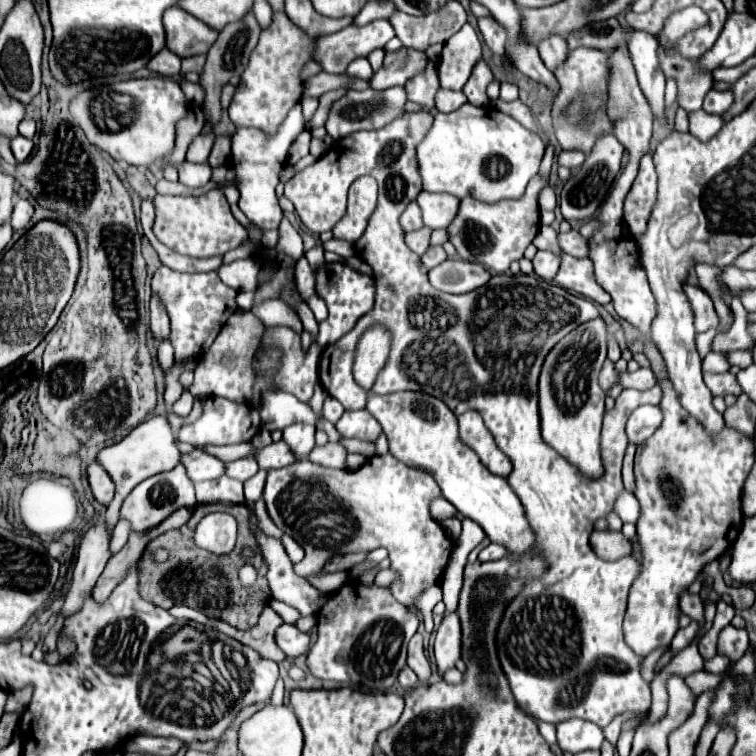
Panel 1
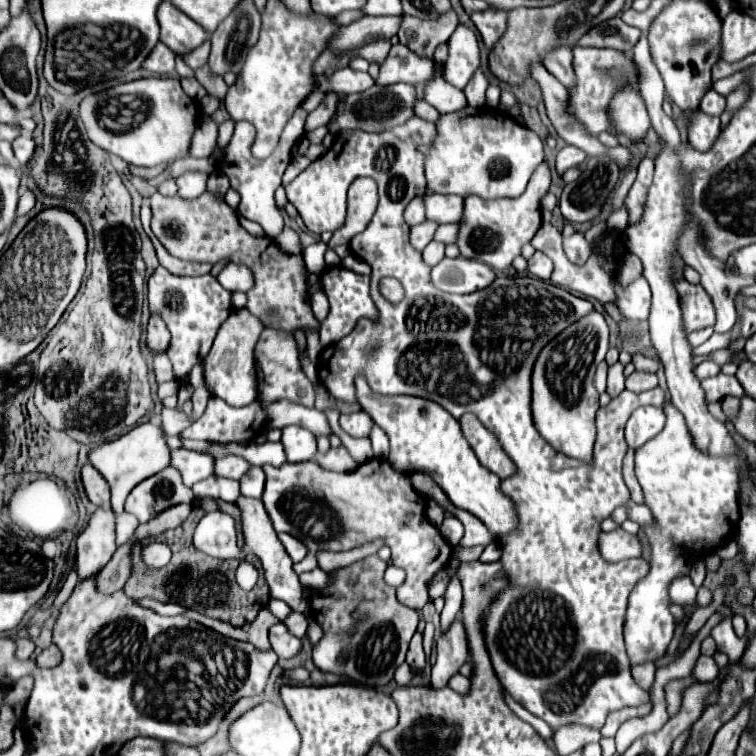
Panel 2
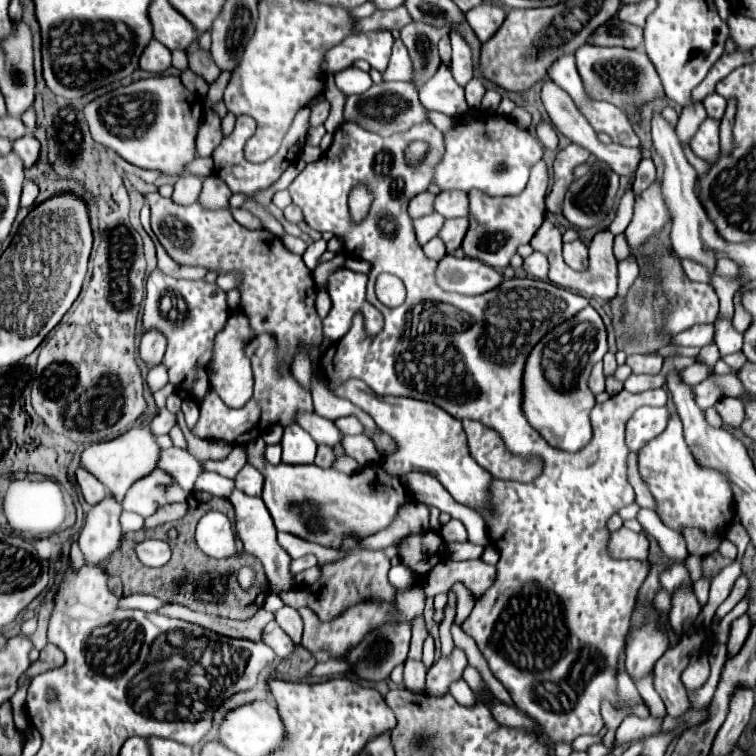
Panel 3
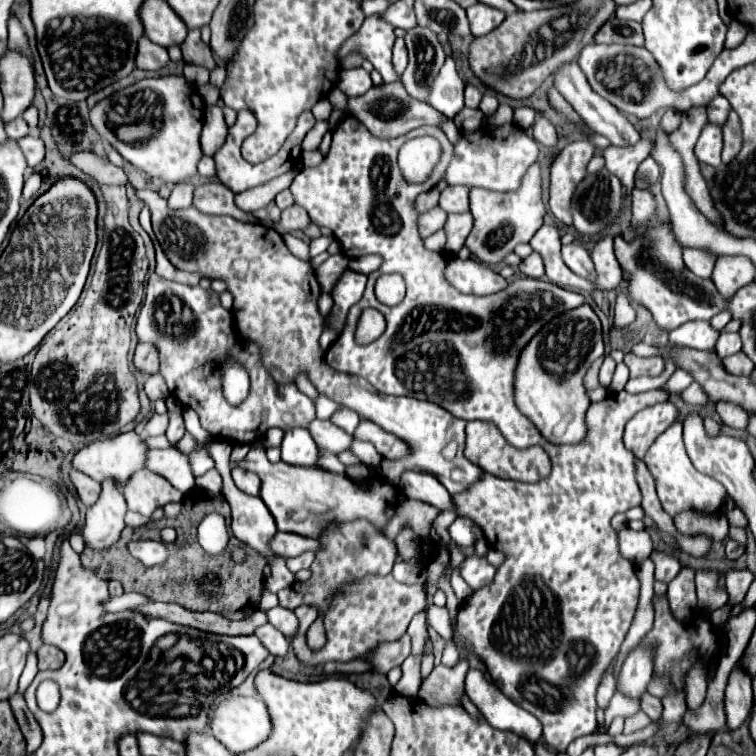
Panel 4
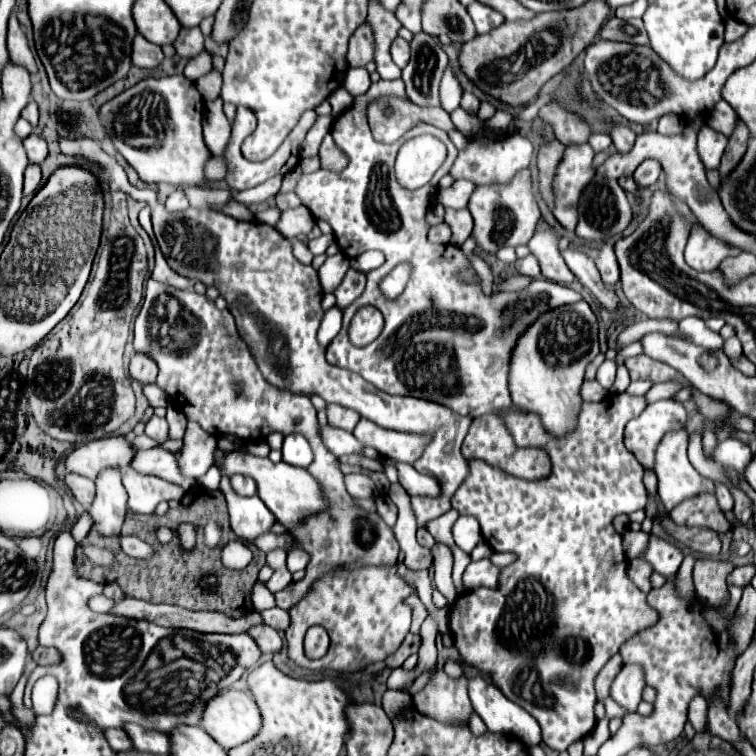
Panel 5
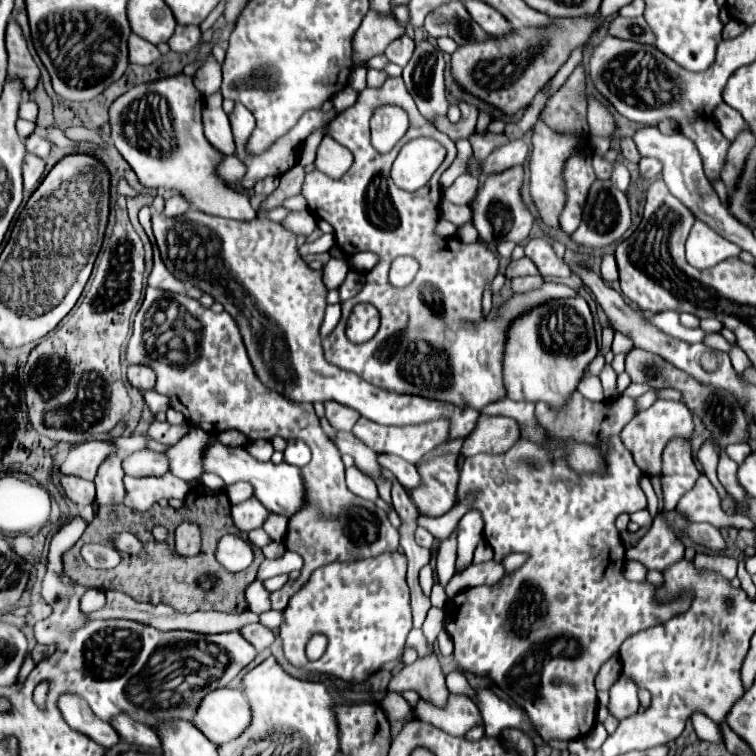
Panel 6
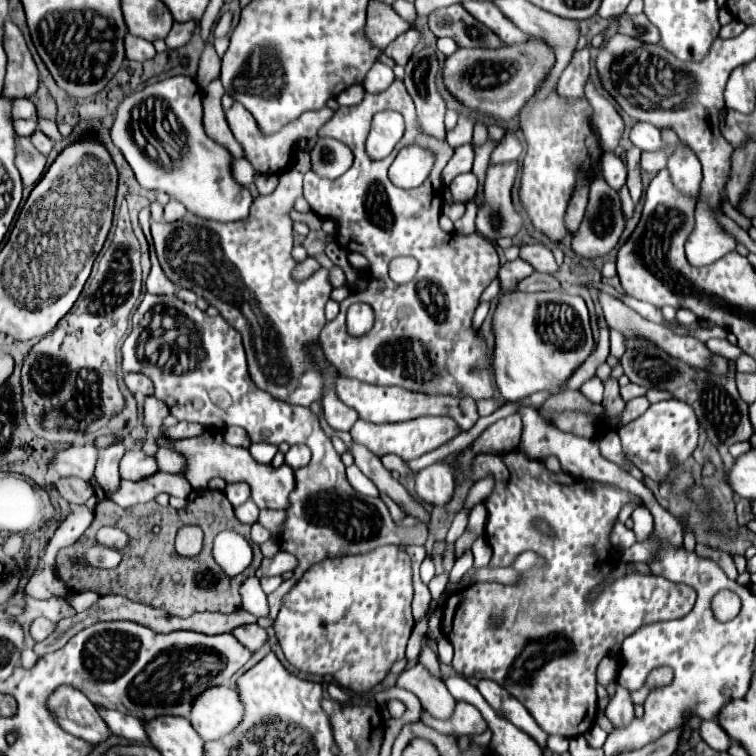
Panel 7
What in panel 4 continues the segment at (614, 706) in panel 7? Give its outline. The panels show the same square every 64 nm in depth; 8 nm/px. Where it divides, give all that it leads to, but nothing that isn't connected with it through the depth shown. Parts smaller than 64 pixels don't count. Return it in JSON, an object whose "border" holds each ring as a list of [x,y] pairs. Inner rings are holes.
{"border":[[[634,648],[622,664],[616,690],[632,700],[640,700],[652,676],[652,648]]]}

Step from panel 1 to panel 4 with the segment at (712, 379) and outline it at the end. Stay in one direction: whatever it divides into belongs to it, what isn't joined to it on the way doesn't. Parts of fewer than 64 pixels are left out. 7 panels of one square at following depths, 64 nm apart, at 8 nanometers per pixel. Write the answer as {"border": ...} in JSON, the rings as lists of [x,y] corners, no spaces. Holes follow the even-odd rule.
{"border":[[[692,382],[680,396],[682,396],[682,400],[688,402],[688,404],[700,404],[700,406],[708,404],[708,396],[702,392],[700,384],[696,384],[696,382]]]}

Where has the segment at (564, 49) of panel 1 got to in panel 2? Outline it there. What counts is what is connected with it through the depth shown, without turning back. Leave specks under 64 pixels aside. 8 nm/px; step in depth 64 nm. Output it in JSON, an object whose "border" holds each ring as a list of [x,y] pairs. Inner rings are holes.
{"border":[[[556,48],[556,52],[550,52],[544,58],[544,66],[566,88],[572,88],[576,84],[576,76],[574,76],[574,68],[572,68],[572,50],[570,48]]]}

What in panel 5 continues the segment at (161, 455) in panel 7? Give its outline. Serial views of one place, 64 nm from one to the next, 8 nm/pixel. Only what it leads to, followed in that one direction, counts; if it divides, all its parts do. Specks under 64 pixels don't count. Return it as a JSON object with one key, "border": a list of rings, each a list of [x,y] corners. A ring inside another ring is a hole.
{"border":[[[190,424],[190,430],[186,430],[186,436],[188,438],[184,438],[182,450],[176,452],[178,468],[180,468],[182,476],[198,480],[212,466],[212,458],[216,452],[216,438],[210,436],[208,432],[200,432],[198,424],[194,424],[194,426]],[[192,428],[196,428],[196,430],[192,430]],[[198,434],[202,434],[202,436],[198,436]]]}

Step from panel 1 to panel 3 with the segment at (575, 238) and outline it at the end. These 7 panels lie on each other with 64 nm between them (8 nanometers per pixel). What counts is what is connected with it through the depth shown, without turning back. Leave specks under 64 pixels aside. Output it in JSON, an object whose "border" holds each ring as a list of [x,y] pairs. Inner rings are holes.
{"border":[[[574,240],[564,244],[564,262],[572,268],[572,270],[586,270],[588,268],[588,248],[584,242]]]}

